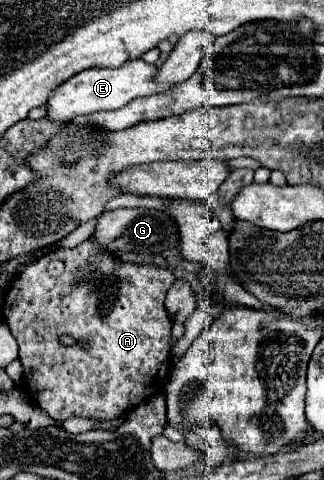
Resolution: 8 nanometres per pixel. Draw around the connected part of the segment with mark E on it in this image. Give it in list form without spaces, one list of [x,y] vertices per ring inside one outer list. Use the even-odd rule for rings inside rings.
[[[137,58],[135,62],[125,62],[119,68],[83,70],[53,90],[51,98],[47,98],[47,102],[45,102],[45,106],[47,106],[45,118],[51,122],[69,124],[69,122],[73,122],[75,116],[87,116],[87,114],[93,114],[99,110],[117,110],[117,108],[125,106],[127,102],[131,102],[133,98],[167,92],[171,88],[169,84],[159,84],[159,82],[151,80],[155,76],[155,72],[157,72],[157,68],[143,62],[141,58]]]

